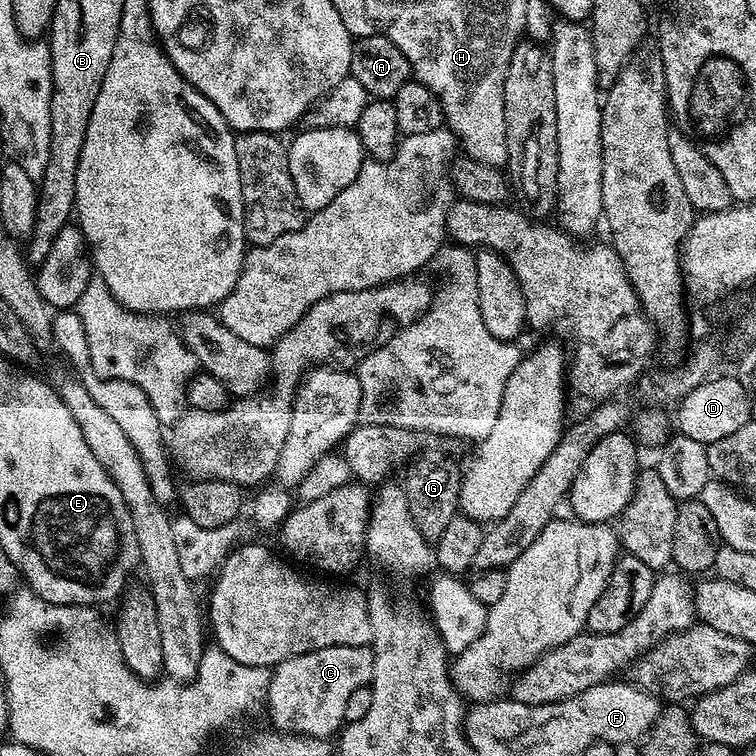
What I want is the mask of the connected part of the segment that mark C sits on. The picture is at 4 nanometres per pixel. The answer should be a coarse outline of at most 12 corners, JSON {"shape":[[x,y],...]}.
{"shape":[[368,646],[287,656],[270,672],[271,727],[335,737]]}

